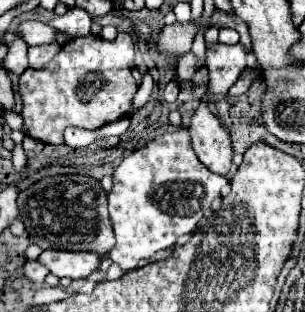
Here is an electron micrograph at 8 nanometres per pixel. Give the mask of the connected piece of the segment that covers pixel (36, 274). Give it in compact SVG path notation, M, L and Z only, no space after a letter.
M26 262L26 266L24 266L24 274L32 282L44 282L44 278L48 276L48 272L50 270L44 264L38 264L38 262Z

